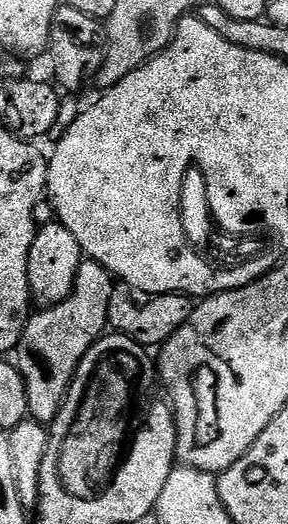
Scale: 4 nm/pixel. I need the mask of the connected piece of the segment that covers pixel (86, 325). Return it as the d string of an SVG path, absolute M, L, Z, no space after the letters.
M87 259L79 266L77 279L73 283L73 291L67 298L61 303L48 305L32 312L19 340L17 350L17 356L19 356L17 364L25 379L25 395L29 399L27 412L30 420L40 421L42 425L50 426L51 422L57 419L81 359L91 349L92 345L104 336L105 330L108 328L107 312L109 311L112 288L113 278L107 269L98 265L96 261Z

